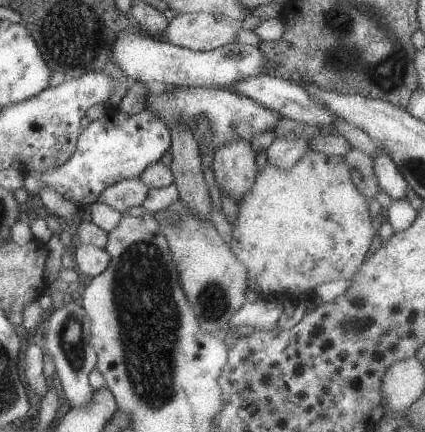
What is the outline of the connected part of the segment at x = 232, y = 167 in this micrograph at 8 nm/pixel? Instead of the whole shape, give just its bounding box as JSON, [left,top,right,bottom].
[213,141,255,203]

